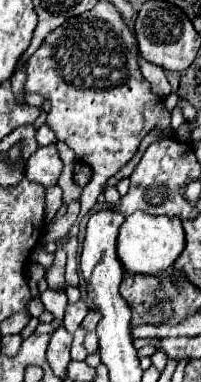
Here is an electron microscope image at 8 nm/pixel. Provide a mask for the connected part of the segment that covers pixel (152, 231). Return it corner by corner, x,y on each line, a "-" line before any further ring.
134,212
126,216
116,240
116,254
126,272
140,274
164,272
174,264
182,250
184,250
184,230
182,220
176,216
152,216
146,212

